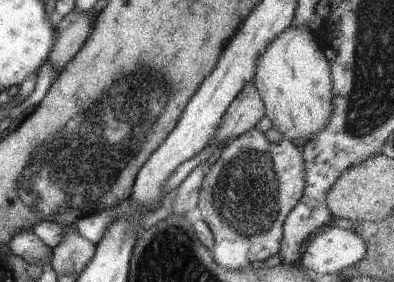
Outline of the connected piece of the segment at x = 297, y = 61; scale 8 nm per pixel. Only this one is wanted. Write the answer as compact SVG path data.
M286 27L256 61L251 80L263 102L264 114L283 139L310 140L322 132L332 114L332 80L328 61L308 27Z

